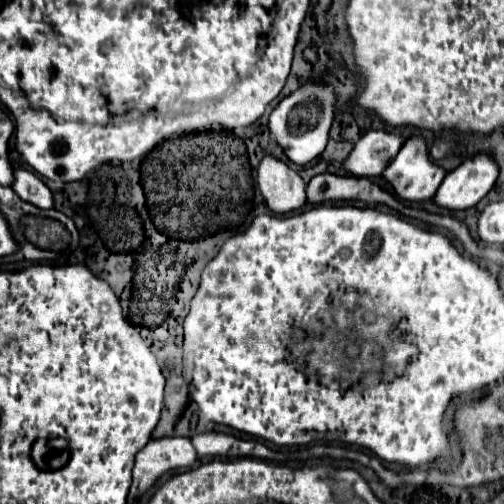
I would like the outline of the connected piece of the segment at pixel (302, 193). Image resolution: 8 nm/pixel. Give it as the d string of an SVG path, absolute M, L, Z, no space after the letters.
M272 154L260 160L258 188L274 212L292 212L306 202L306 182L298 172Z

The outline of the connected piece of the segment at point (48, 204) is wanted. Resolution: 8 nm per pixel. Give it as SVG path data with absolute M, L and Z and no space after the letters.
M16 170L14 172L14 186L12 190L26 202L38 206L38 208L54 208L54 196L50 192L50 188L32 172L28 170Z

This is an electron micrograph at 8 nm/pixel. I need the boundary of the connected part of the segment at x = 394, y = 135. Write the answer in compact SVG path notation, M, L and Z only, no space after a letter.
M370 130L356 142L344 162L344 170L352 176L380 176L398 154L404 140L406 138L394 130Z

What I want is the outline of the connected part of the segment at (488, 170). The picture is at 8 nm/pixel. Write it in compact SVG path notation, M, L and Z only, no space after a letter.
M474 154L444 178L434 200L450 210L476 206L490 192L498 174L500 166L490 154Z

